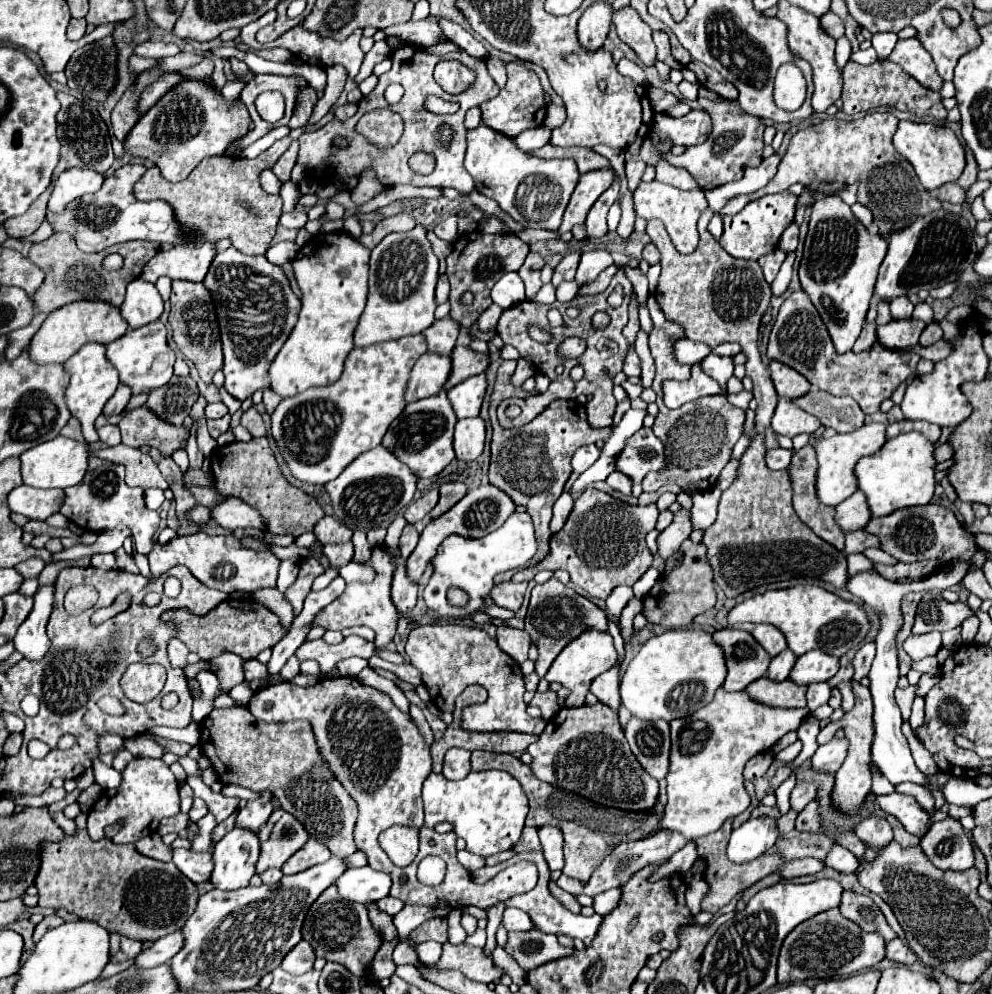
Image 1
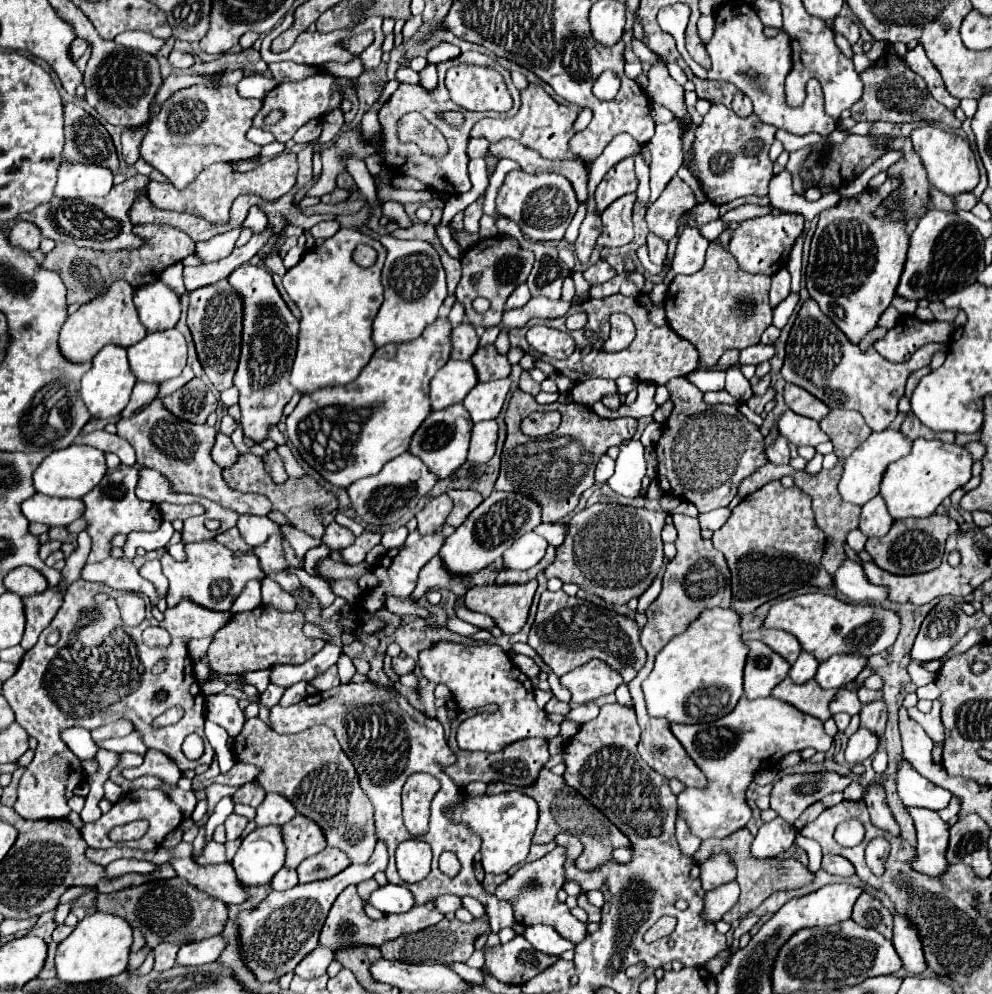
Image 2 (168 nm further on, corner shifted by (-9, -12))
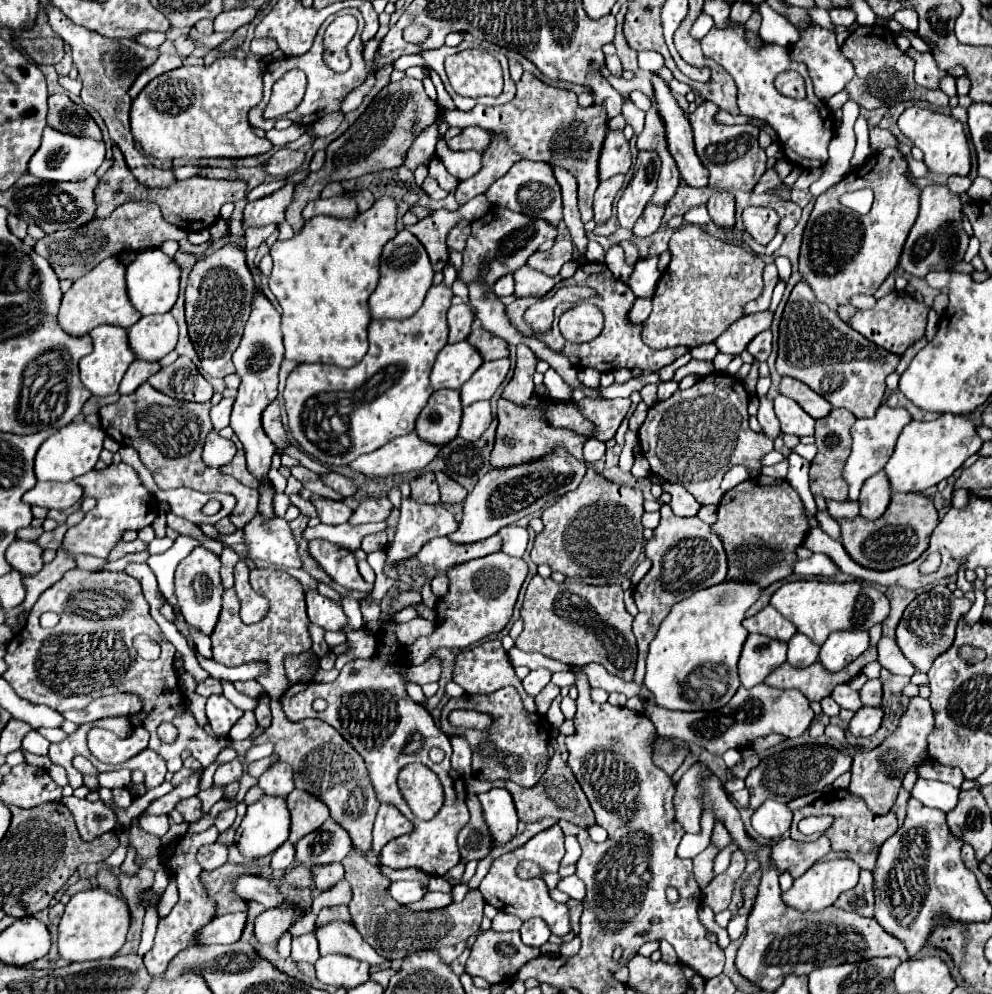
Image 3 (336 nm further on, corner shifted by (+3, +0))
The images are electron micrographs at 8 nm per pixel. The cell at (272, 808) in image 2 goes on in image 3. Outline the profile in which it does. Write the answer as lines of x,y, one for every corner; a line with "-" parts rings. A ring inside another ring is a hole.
278,762
260,776
258,786
268,796
288,796
294,790
294,770
286,762

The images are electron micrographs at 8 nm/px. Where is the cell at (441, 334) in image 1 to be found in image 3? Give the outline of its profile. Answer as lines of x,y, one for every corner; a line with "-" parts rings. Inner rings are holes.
456,304
448,310
448,326
450,326
450,340
460,342
466,340
470,334
470,326
474,322
474,310
468,304

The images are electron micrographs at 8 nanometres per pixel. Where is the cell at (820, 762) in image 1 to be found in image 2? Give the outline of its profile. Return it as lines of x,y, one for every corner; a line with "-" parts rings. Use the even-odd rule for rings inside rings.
860,728
854,736
850,736
848,746
844,750
844,760
848,764
852,764
852,766
860,764
860,762
864,762
868,756
872,756
876,752
878,744
880,744
880,740
876,736
872,736
872,732

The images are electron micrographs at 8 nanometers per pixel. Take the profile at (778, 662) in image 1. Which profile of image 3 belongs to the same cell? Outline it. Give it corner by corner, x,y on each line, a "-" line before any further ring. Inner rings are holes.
800,632
794,634
788,642
788,662
796,668
814,664
818,660
818,654
820,654
820,646

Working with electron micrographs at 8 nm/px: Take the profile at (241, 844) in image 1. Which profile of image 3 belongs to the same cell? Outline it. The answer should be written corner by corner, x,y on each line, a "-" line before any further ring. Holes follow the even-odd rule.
262,796
248,806
248,812
238,826
234,844
242,856
252,862
272,854
288,840
290,812
284,796

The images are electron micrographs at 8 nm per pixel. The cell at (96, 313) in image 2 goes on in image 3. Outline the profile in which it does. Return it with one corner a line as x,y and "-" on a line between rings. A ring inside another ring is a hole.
118,258
102,260
94,270
78,278
72,288
62,296
62,306
58,312
60,326
74,336
86,336
90,330
94,330
100,324
112,324
130,328
134,326
142,314
132,306
126,294
126,266

